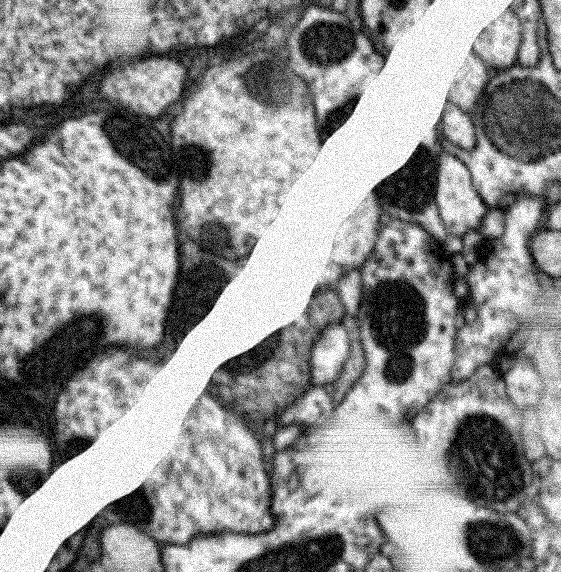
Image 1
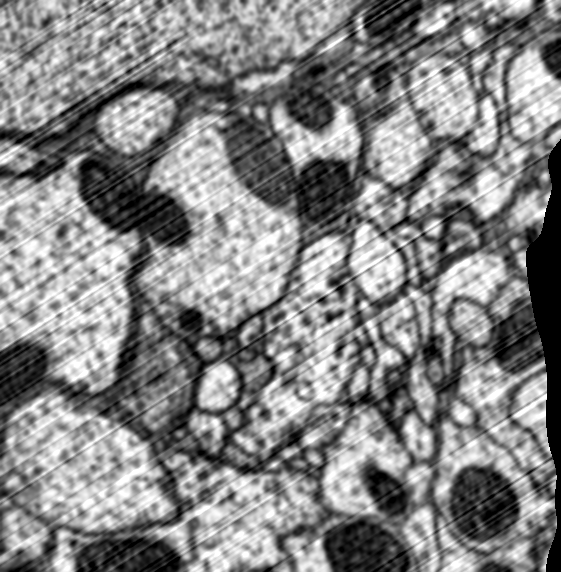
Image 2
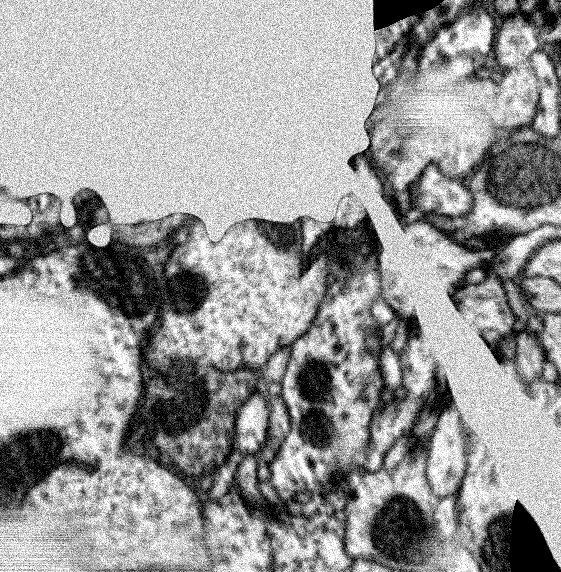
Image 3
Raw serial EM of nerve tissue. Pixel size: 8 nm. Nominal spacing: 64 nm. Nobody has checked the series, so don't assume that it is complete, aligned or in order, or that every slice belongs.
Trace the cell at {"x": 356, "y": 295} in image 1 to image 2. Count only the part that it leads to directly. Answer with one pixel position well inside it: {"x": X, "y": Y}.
{"x": 250, "y": 331}

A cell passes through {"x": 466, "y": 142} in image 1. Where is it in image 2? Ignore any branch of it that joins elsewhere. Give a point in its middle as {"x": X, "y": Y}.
{"x": 386, "y": 206}

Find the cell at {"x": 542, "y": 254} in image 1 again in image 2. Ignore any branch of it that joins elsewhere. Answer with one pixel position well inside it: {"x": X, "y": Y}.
{"x": 471, "y": 322}

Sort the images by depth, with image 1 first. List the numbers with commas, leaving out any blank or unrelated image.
1, 3, 2

